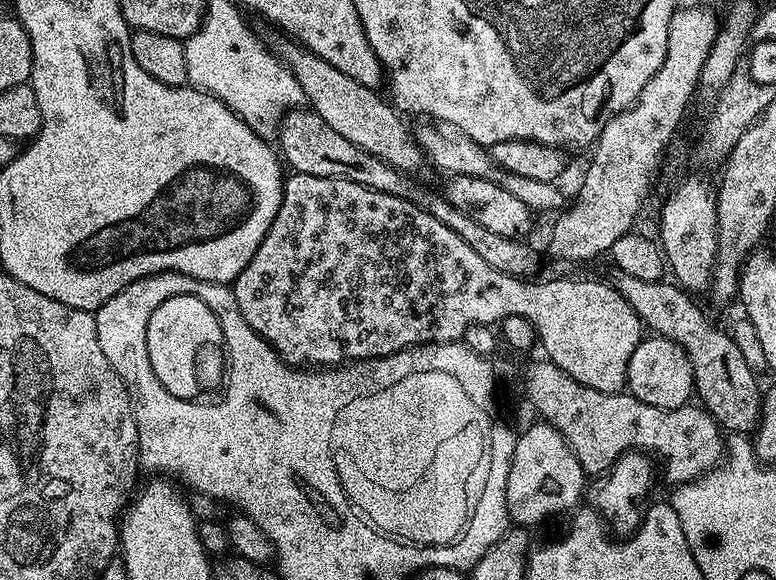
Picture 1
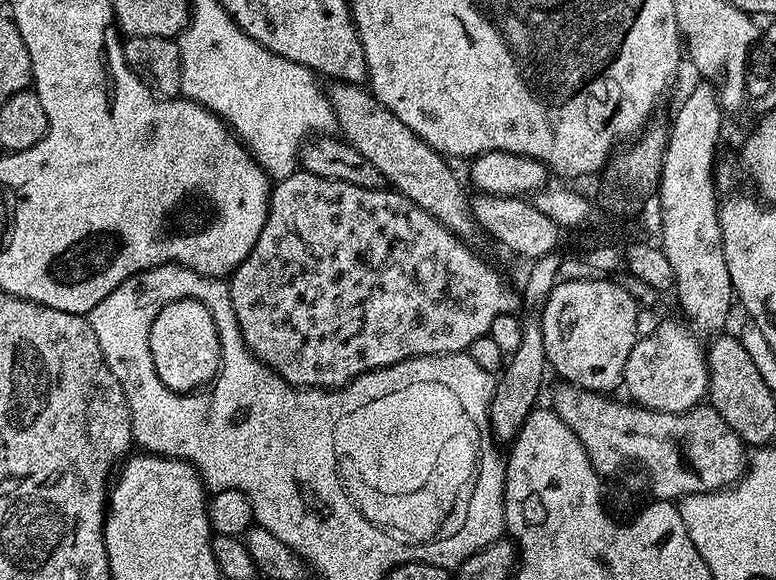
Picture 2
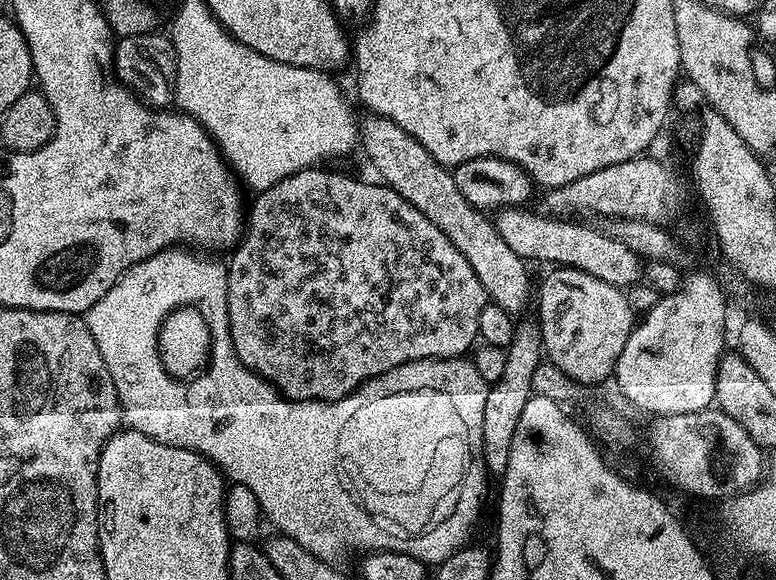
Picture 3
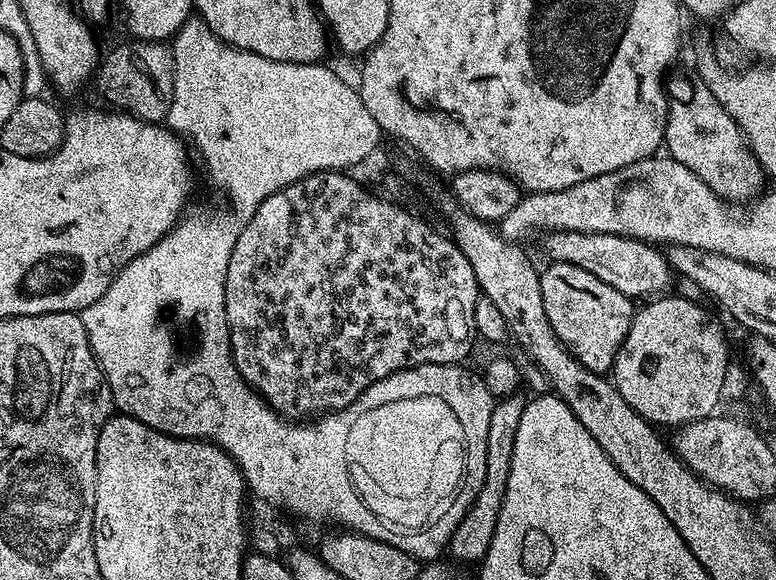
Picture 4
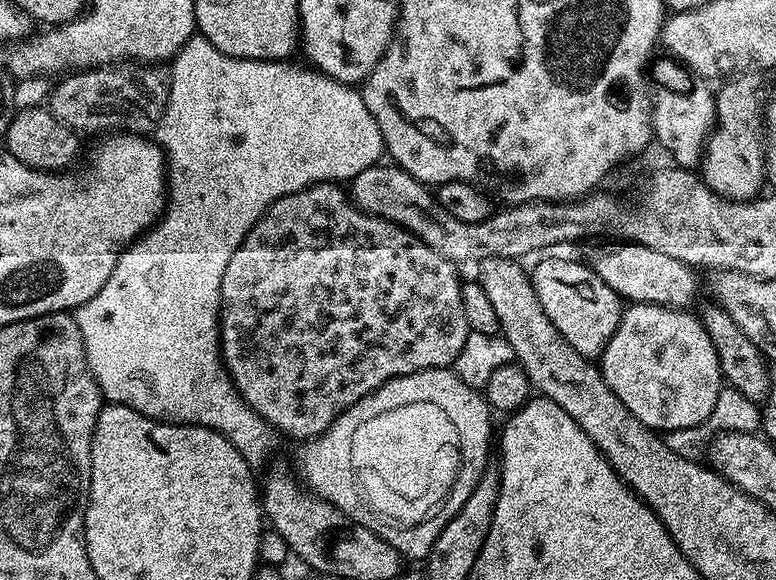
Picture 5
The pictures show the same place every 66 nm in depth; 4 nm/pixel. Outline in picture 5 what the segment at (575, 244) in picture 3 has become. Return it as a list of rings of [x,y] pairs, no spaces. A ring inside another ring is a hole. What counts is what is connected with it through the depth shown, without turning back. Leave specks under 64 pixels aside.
[[[616,242],[613,248],[602,249],[593,260],[590,260],[590,267],[598,274],[598,278],[602,278],[602,282],[606,282],[606,286],[610,286],[610,290],[614,290],[621,298],[632,304],[661,304],[663,308],[688,310],[697,303],[701,295],[699,294],[700,280],[696,277],[697,269],[693,265],[682,262],[678,258],[670,258],[670,254],[650,250],[650,246],[642,246],[635,242]]]

